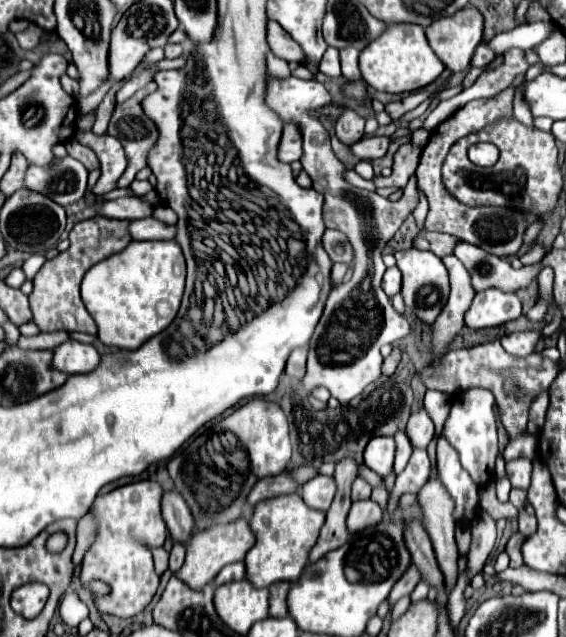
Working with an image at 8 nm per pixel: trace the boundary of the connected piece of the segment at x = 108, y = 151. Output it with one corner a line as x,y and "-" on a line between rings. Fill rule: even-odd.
85,133
81,137
81,143
91,147
101,163
101,177
91,189
93,195
103,195
115,189
115,181
123,175
127,167
127,157
121,141
115,137
91,137
91,133

